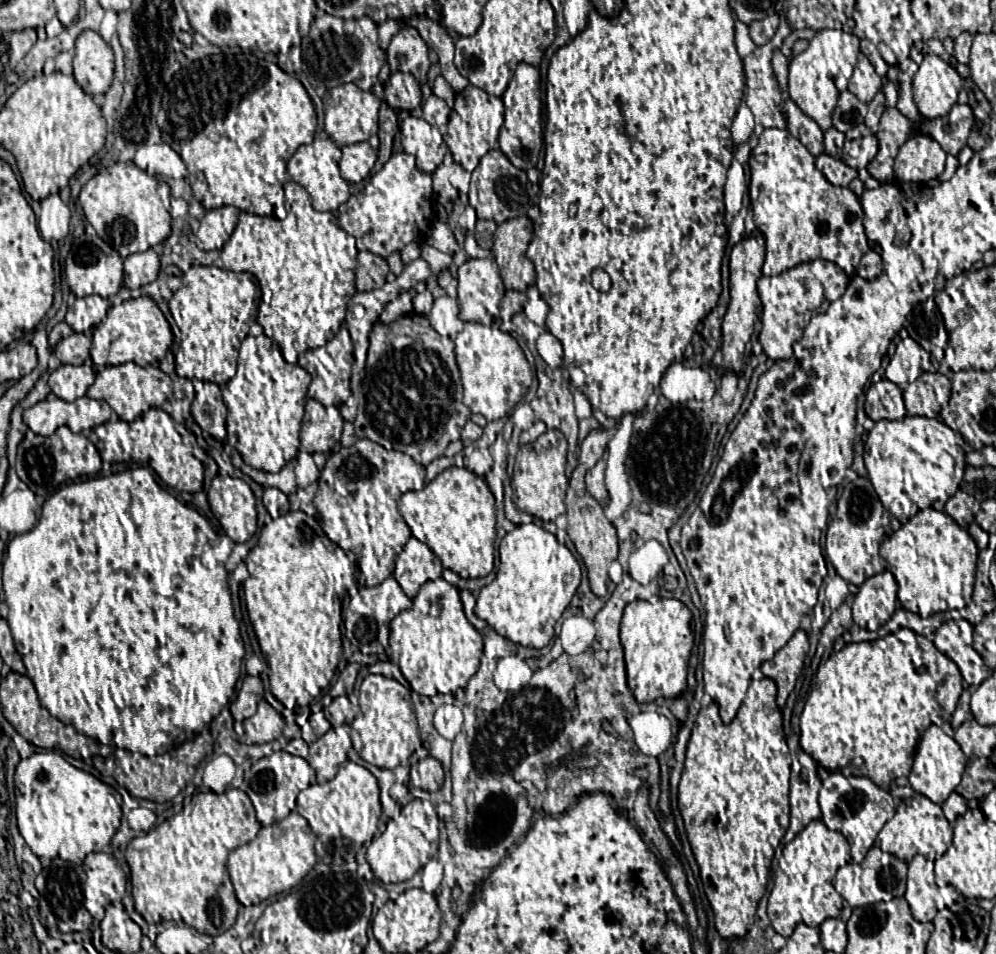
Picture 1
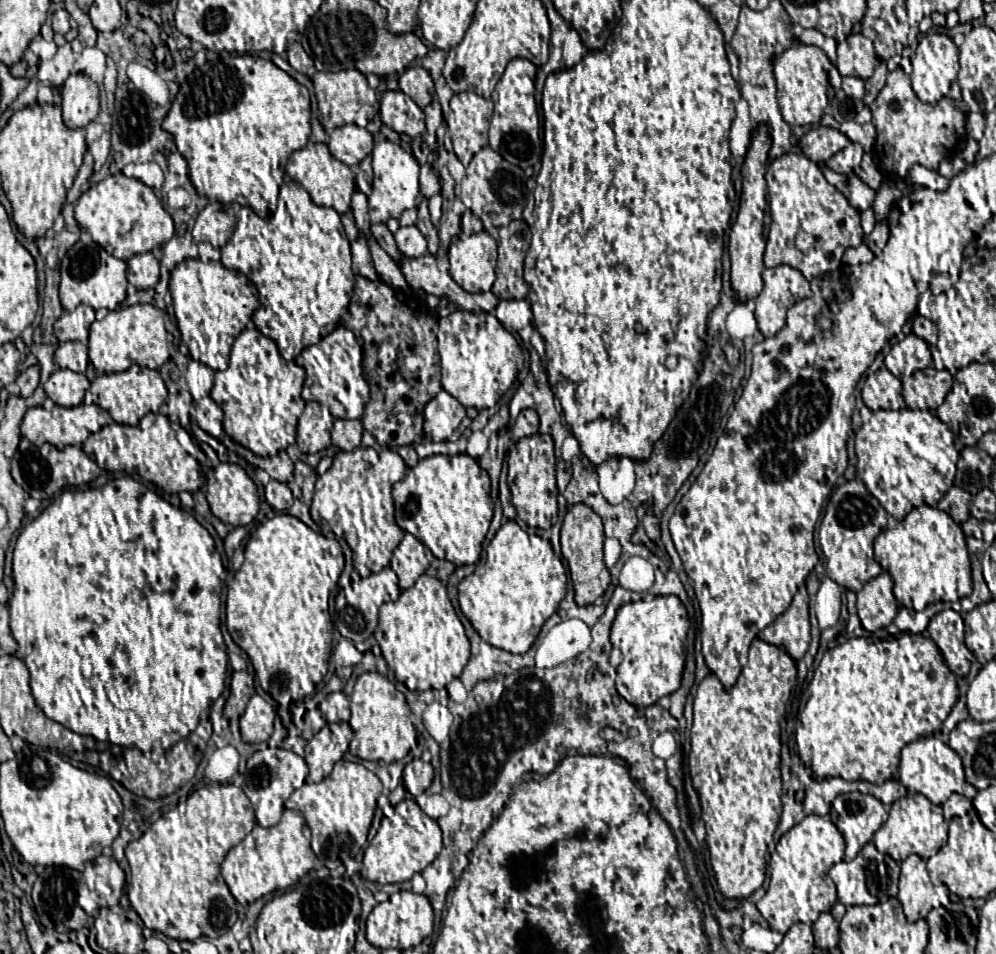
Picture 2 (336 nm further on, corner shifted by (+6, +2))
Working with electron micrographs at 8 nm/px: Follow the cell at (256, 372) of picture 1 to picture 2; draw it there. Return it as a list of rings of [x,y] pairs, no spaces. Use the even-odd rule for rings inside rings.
[[[245,329],[231,347],[231,359],[229,367],[225,371],[215,373],[215,385],[211,389],[213,401],[223,409],[223,429],[225,433],[237,441],[239,445],[247,447],[255,455],[271,457],[273,453],[279,453],[295,443],[295,429],[297,421],[303,413],[305,401],[301,397],[301,387],[305,381],[305,369],[301,369],[293,361],[285,361],[275,345],[273,339],[265,337],[259,329]]]

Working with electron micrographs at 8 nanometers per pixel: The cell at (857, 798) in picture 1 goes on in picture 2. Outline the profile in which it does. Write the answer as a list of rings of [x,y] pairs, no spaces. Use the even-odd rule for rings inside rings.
[[[863,793],[839,795],[831,807],[831,821],[843,833],[847,849],[845,857],[855,859],[865,843],[871,841],[875,831],[887,819],[887,811],[881,801]]]

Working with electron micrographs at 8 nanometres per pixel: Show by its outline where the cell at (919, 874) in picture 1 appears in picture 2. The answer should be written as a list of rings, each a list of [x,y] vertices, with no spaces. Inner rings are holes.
[[[909,855],[901,863],[897,899],[901,901],[903,911],[911,923],[927,917],[927,913],[933,907],[931,897],[933,897],[933,883],[925,869],[925,861],[919,855]]]

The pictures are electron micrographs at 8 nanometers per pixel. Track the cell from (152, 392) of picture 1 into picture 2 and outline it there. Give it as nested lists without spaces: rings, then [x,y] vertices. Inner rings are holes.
[[[133,365],[131,369],[121,373],[97,377],[85,393],[85,403],[95,403],[103,407],[117,423],[123,423],[123,425],[137,425],[143,415],[157,413],[165,399],[167,399],[167,387],[159,371],[139,367],[139,365]]]

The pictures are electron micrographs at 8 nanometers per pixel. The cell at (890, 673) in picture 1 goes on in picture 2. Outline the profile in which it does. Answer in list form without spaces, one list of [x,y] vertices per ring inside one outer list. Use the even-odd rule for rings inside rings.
[[[889,635],[887,639],[879,639],[879,637],[857,637],[857,639],[849,639],[843,645],[837,645],[833,649],[829,649],[823,659],[821,665],[815,669],[804,698],[800,704],[798,712],[797,729],[795,729],[795,739],[797,739],[797,751],[801,761],[811,767],[819,777],[843,777],[843,779],[865,779],[869,783],[885,783],[887,779],[897,777],[899,769],[899,760],[903,745],[931,735],[938,730],[945,721],[945,717],[949,715],[951,707],[957,701],[957,681],[955,675],[949,671],[949,667],[943,663],[943,655],[939,651],[939,647],[933,643],[933,639],[923,637],[923,635]]]

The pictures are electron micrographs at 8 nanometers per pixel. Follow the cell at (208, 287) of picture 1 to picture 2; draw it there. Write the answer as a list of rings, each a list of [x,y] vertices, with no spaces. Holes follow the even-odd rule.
[[[185,259],[171,271],[169,291],[181,339],[189,347],[191,357],[215,371],[225,371],[235,337],[247,327],[259,307],[257,287],[243,273],[223,267],[221,261],[203,263],[201,259]]]

